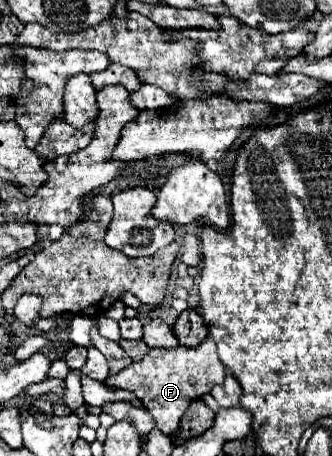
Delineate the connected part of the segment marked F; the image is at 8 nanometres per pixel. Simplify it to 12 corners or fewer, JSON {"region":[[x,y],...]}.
{"region":[[214,339],[150,349],[104,385],[134,393],[170,435],[224,381]]}

